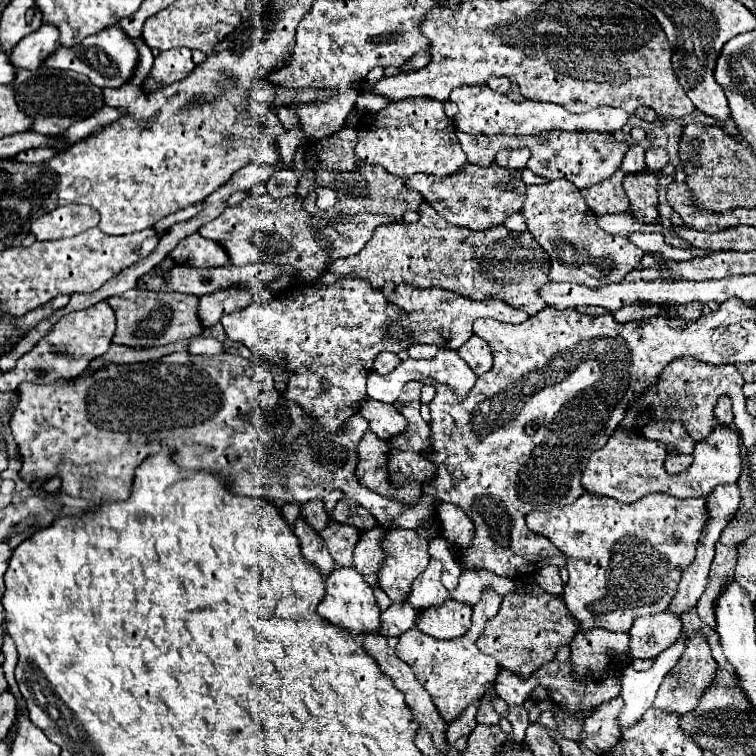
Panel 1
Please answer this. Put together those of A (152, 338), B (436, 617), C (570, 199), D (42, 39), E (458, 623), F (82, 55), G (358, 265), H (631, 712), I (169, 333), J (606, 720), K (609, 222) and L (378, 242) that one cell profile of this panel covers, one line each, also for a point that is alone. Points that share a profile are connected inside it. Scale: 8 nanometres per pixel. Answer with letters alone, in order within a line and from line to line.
A I
B E
C
D
F
G L
H
J
K

